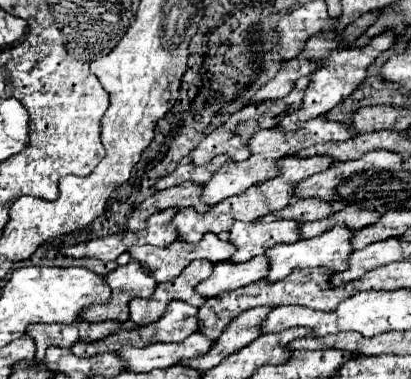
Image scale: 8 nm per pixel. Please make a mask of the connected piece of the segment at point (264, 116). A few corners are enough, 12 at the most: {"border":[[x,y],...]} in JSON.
{"border":[[308,77],[286,97],[246,105],[190,151],[194,165],[250,157],[250,135],[300,107]]}

